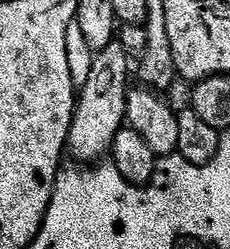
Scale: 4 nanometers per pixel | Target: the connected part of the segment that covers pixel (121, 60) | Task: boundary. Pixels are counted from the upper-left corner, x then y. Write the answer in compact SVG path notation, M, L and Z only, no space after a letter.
M119 39L112 41L101 53L95 54L90 67L90 79L79 86L76 110L72 116L72 126L68 132L66 146L70 157L76 163L96 163L107 158L112 151L114 135L126 125L126 103L128 102L128 52Z

